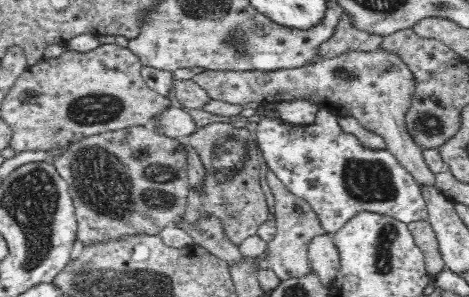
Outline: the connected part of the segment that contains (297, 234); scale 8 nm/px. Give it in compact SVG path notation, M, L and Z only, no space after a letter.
M272 170L265 173L275 201L276 234L272 242L268 243L268 257L258 263L262 270L272 270L280 281L285 279L303 278L312 274L307 258L307 245L311 239L329 233L323 228L319 216L313 211L312 206L300 197L296 197L288 188L272 174Z

